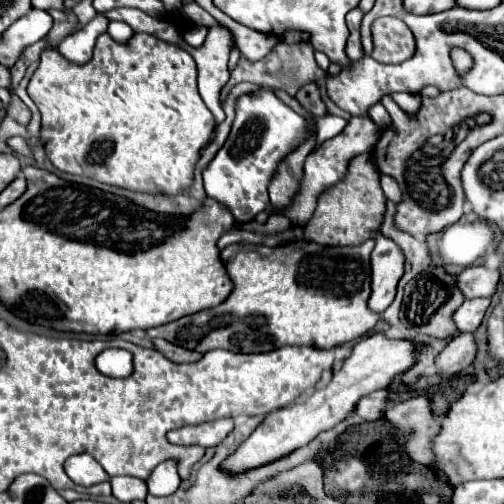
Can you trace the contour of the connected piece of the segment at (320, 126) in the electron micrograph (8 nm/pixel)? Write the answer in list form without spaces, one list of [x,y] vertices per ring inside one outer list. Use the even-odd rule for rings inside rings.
[[[331,114],[317,118],[317,144],[321,144],[323,140],[327,140],[331,136],[337,136],[345,128],[345,124],[347,124],[345,118],[331,116]]]

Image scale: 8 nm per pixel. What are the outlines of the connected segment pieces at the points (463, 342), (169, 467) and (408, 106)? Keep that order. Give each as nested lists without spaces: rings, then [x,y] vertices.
[[[459,334],[435,358],[437,374],[449,374],[449,376],[459,374],[473,362],[475,352],[477,352],[477,348],[473,342],[473,334]]]
[[[167,460],[167,462],[161,462],[149,476],[147,480],[147,486],[149,486],[149,494],[153,496],[167,496],[167,494],[173,494],[181,484],[181,478],[175,470],[175,462]]]
[[[391,94],[391,98],[395,102],[401,102],[401,108],[407,112],[415,112],[419,108],[419,102],[421,102],[421,96],[419,94]]]

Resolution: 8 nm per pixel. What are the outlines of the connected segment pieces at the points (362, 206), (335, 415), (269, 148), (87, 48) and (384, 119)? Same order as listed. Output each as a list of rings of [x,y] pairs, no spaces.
[[[361,154],[351,160],[349,172],[343,182],[327,188],[319,196],[317,210],[311,222],[305,226],[303,240],[321,246],[359,246],[371,238],[371,230],[377,230],[385,214],[385,194],[379,186],[379,172],[371,154]]]
[[[373,334],[373,336],[361,338],[359,344],[353,346],[351,354],[343,360],[341,368],[333,372],[333,378],[327,386],[315,390],[307,402],[267,414],[263,424],[221,464],[221,468],[227,472],[245,472],[249,468],[257,468],[261,464],[273,462],[273,460],[309,444],[319,432],[329,430],[337,422],[341,422],[355,408],[355,404],[359,402],[361,396],[389,386],[391,378],[409,370],[415,362],[415,350],[417,350],[415,342],[389,340],[383,334]]]
[[[267,88],[241,96],[237,100],[235,112],[237,116],[231,134],[225,146],[205,168],[203,182],[207,196],[227,206],[233,218],[243,224],[245,220],[253,220],[261,210],[267,210],[267,186],[275,166],[283,156],[293,152],[307,138],[307,122]]]
[[[97,14],[85,28],[77,30],[75,34],[67,36],[65,42],[59,44],[59,54],[73,62],[73,64],[87,64],[91,60],[91,50],[95,46],[95,40],[99,34],[103,34],[107,30],[109,20],[105,20],[105,16]]]
[[[381,102],[375,104],[375,106],[369,110],[369,114],[371,114],[371,118],[375,118],[377,126],[381,126],[381,128],[387,128],[387,126],[389,126],[389,114],[387,114],[387,110],[385,110],[385,106],[383,106]]]

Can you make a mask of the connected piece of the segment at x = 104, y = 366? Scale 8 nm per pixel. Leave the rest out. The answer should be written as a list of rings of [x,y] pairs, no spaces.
[[[109,348],[95,358],[95,365],[101,374],[125,378],[133,371],[133,357],[124,349]]]

